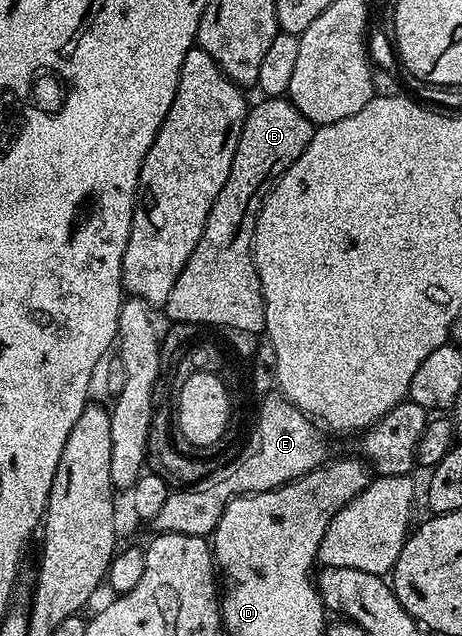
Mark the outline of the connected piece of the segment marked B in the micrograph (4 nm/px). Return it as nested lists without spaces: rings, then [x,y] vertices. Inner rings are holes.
[[[264,98],[261,101],[261,104],[253,103],[248,109],[226,186],[218,190],[218,198],[214,198],[214,206],[210,206],[206,226],[202,230],[202,238],[198,238],[194,254],[190,254],[186,266],[182,266],[182,274],[178,274],[174,290],[170,290],[170,298],[162,306],[162,312],[169,316],[169,321],[193,326],[213,324],[216,328],[233,332],[264,332],[266,306],[258,270],[252,260],[252,235],[256,233],[256,219],[260,207],[264,205],[264,197],[272,191],[281,174],[302,154],[302,150],[306,150],[314,125],[287,98]]]

